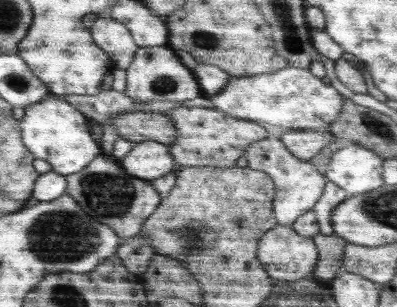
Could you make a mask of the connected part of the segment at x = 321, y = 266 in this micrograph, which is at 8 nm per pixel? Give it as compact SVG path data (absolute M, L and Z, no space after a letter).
M320 233L315 234L312 240L319 252L319 258L311 279L317 284L329 284L343 271L343 253L349 243L336 235L323 236Z

